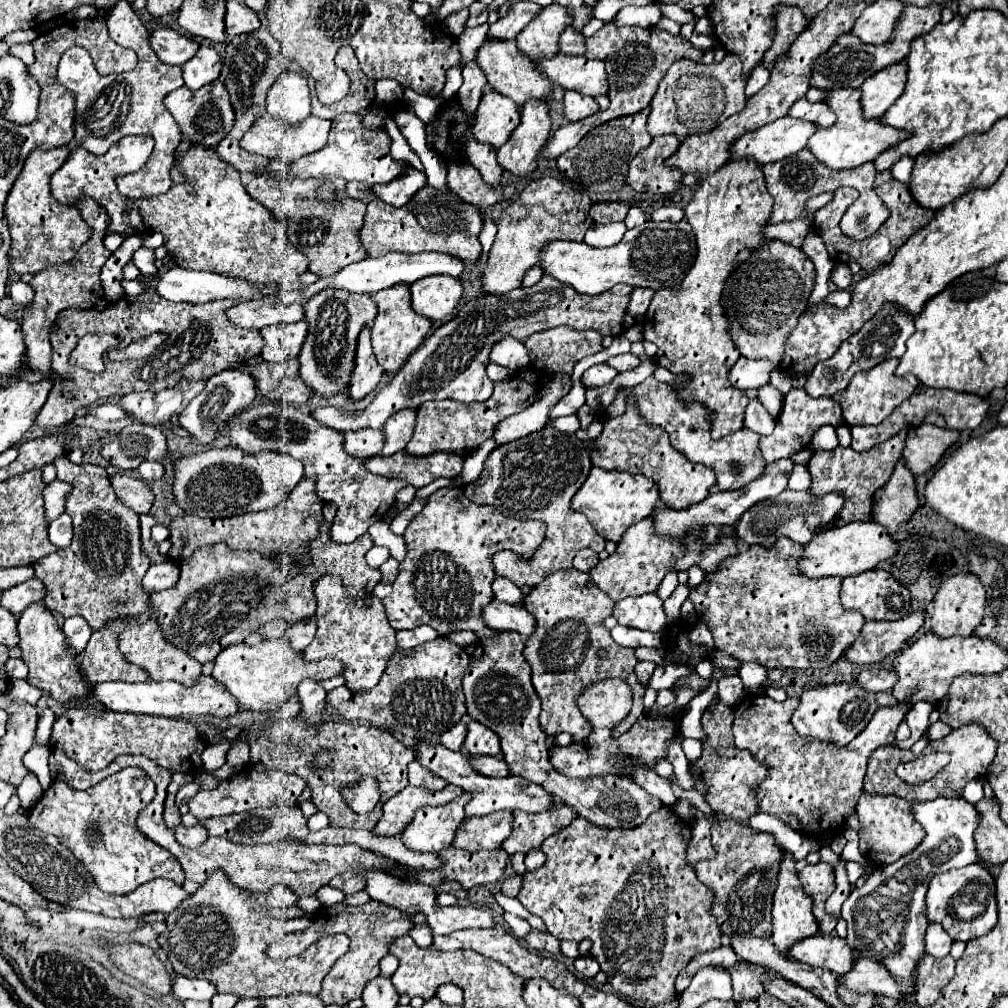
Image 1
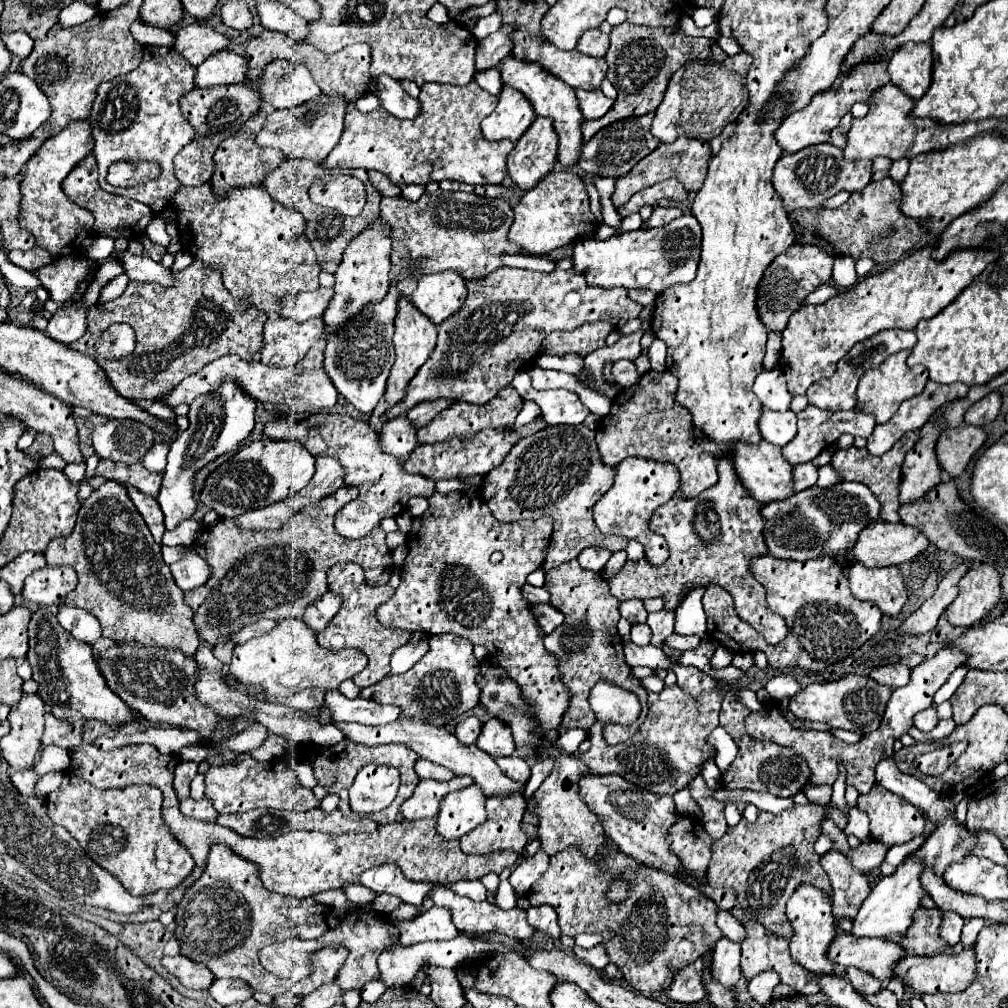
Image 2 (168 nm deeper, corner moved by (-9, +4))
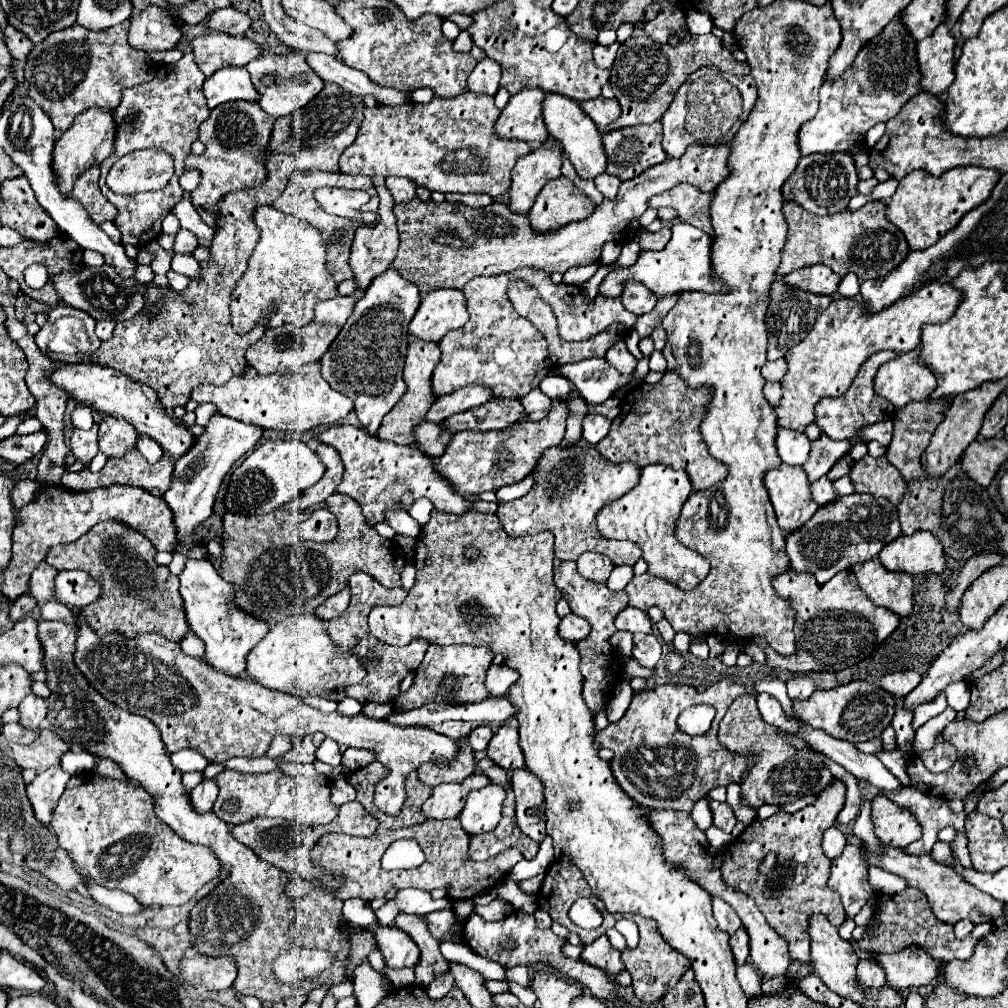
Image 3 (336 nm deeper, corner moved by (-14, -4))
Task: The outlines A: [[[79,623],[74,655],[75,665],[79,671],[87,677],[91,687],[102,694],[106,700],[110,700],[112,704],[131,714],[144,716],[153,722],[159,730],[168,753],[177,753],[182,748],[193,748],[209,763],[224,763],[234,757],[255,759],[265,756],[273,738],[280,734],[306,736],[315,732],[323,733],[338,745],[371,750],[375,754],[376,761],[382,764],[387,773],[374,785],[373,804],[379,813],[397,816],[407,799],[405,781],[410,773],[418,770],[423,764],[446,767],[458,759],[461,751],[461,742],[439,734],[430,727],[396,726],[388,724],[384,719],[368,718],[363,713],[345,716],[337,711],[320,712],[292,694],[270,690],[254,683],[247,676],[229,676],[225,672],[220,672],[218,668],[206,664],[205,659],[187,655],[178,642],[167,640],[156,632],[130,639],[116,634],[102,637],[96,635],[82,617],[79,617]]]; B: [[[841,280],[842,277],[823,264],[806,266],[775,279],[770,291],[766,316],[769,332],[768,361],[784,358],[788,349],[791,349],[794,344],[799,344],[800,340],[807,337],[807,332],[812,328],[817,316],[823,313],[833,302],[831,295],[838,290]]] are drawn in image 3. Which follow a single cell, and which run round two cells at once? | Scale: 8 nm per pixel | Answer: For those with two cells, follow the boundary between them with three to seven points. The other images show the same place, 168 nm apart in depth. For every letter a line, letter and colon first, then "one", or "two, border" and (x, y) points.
A: one
B: two, border (780, 278), (784, 284), (797, 290), (830, 295)

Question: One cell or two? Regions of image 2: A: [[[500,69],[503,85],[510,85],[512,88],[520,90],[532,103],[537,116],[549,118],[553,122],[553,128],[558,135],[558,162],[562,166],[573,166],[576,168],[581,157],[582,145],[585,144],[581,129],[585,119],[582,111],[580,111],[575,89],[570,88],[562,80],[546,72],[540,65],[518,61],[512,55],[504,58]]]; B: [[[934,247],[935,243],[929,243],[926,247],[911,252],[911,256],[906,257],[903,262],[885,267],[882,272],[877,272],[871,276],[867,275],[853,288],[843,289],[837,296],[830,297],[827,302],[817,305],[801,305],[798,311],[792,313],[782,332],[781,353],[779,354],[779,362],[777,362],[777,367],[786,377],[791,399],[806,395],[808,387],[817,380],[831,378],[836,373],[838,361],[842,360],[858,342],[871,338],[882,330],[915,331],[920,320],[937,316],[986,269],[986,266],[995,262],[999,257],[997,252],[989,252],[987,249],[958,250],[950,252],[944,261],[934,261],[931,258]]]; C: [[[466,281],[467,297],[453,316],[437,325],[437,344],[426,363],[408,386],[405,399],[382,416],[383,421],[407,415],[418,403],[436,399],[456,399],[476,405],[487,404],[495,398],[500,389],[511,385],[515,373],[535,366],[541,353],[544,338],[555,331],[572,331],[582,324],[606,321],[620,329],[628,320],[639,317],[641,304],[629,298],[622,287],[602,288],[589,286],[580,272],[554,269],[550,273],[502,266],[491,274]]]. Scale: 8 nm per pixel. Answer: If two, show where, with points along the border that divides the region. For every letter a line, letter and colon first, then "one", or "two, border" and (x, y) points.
A: one
B: one
C: one

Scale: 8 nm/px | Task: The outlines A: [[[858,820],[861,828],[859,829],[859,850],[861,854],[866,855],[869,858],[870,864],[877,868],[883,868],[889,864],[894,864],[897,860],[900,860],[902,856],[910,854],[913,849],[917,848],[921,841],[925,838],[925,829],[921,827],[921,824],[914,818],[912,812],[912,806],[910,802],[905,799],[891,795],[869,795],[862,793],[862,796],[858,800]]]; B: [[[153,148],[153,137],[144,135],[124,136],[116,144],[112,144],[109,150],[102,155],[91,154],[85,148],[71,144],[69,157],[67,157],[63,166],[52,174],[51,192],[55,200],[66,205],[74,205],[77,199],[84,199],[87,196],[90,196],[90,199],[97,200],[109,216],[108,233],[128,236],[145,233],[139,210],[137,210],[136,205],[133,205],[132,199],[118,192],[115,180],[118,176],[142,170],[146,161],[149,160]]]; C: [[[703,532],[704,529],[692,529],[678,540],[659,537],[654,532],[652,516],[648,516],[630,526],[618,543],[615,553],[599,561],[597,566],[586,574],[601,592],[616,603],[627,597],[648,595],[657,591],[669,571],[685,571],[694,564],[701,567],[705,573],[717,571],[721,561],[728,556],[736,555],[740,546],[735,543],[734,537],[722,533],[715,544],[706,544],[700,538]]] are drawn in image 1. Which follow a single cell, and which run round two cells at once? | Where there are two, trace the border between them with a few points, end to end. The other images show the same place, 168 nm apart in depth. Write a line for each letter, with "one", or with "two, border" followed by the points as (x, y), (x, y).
A: one
B: one
C: one

